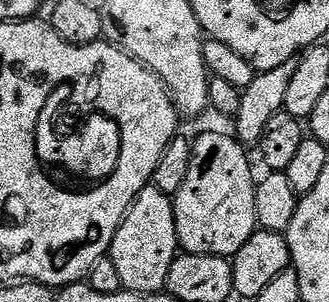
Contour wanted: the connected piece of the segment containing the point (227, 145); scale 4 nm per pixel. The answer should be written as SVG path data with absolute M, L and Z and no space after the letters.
M205 133L198 141L192 142L193 154L191 155L191 171L187 171L187 179L183 183L183 187L179 187L176 197L173 198L173 210L175 211L175 231L177 232L178 246L184 252L194 253L195 255L211 255L212 257L227 257L232 259L239 251L239 247L243 247L243 243L247 243L247 239L251 239L251 235L257 232L259 226L257 216L255 215L255 191L257 190L257 181L253 177L253 169L249 166L249 157L246 146L242 144L236 136L228 137L225 133Z

